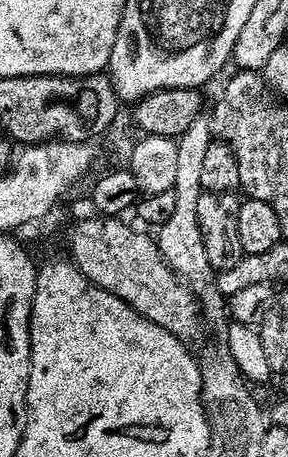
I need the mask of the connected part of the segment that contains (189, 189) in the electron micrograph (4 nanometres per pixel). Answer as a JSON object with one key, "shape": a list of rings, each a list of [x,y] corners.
{"shape":[[[207,114],[193,117],[183,135],[176,139],[178,148],[173,186],[176,192],[174,209],[168,220],[158,226],[157,243],[167,265],[195,295],[202,319],[208,325],[211,323],[213,327],[222,329],[229,316],[228,308],[221,290],[217,290],[217,272],[209,266],[209,257],[205,255],[205,242],[201,242],[201,226],[197,226],[197,200],[199,194],[204,191],[200,181],[200,167],[205,150],[209,149],[212,141],[211,118]]]}

